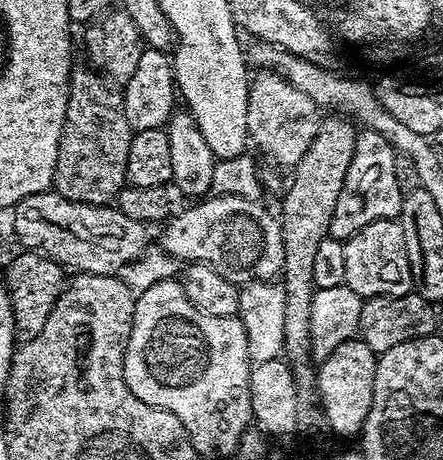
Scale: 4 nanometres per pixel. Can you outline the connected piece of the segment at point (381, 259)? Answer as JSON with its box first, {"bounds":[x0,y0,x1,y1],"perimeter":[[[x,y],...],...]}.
{"bounds":[343,219,412,296],"perimeter":[[[398,219],[369,222],[357,234],[343,241],[345,278],[343,283],[353,294],[369,296],[404,296],[412,291],[409,254],[405,250],[405,234]]]}

